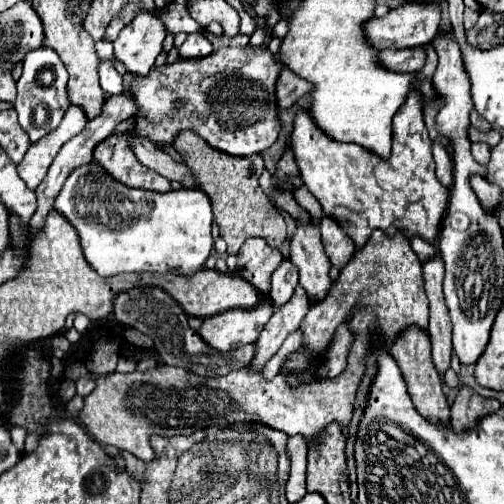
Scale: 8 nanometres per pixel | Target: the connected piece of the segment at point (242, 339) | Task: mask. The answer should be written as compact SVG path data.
M261 301L251 311L229 309L225 313L207 317L197 329L197 333L209 347L225 353L253 343L271 315L273 315L271 305L267 305L267 301Z

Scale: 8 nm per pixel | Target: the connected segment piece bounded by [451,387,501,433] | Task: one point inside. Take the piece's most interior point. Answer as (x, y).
(469, 407)

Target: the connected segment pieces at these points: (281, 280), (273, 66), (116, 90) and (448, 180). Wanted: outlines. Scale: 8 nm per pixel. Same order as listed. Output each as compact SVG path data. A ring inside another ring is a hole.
M283 259L281 267L273 273L273 279L271 279L271 291L269 291L271 301L269 303L275 309L285 305L291 299L297 283L299 283L299 275L297 275L295 265L289 259Z
M221 47L199 61L175 61L173 65L161 65L151 69L147 77L135 77L131 95L139 105L131 131L139 137L147 137L155 143L171 143L179 131L193 130L215 149L233 155L249 157L269 149L281 131L279 111L275 101L275 81L281 71L277 55L259 47Z
M103 61L99 65L99 77L101 77L101 87L103 87L103 91L107 95L119 95L119 93L123 93L123 79L113 69L111 61Z
M439 141L433 143L431 151L433 151L433 159L437 163L437 179L441 181L441 185L451 189L451 185L453 185L453 161L451 161L449 151Z

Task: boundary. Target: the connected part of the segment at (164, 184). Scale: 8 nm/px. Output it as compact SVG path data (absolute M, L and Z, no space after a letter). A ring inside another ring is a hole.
M127 133L107 137L95 147L93 159L99 165L103 165L119 183L127 187L139 187L139 189L159 191L159 193L171 191L171 183L165 177L161 177L153 169L147 169L137 161L127 141L129 141Z

